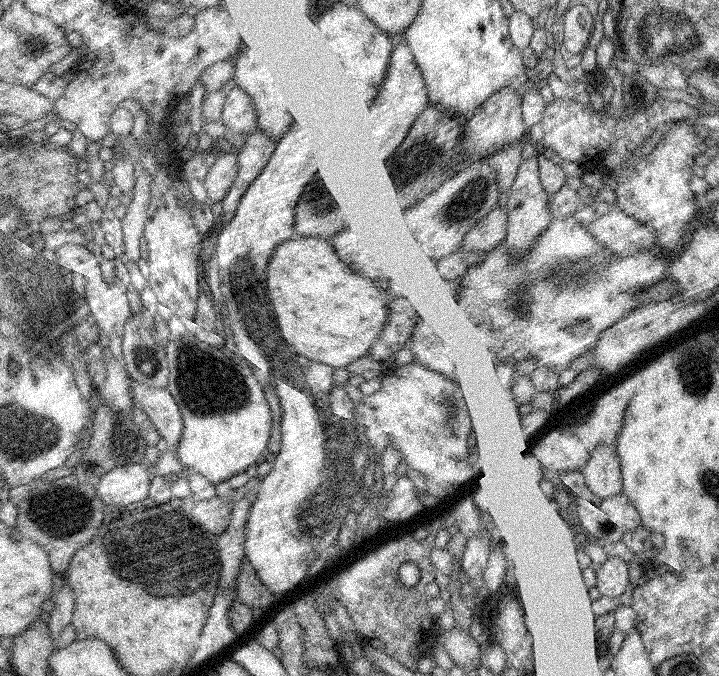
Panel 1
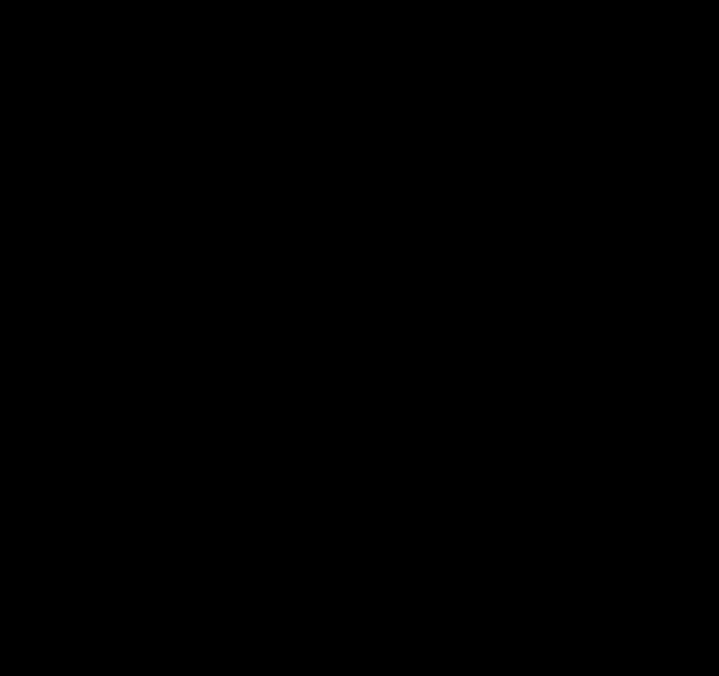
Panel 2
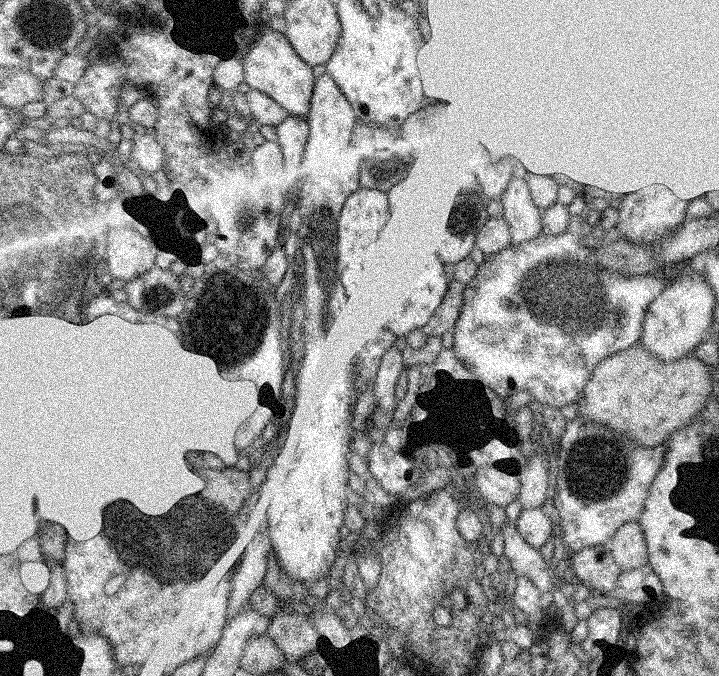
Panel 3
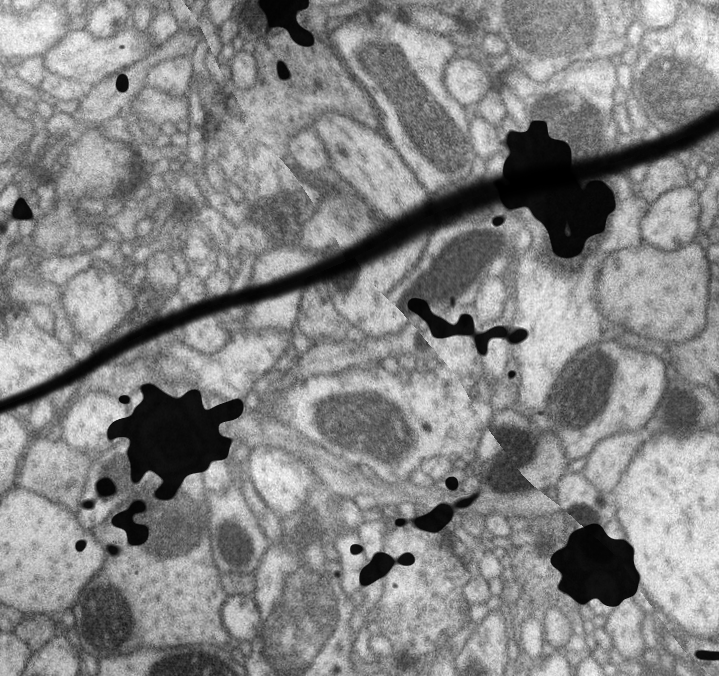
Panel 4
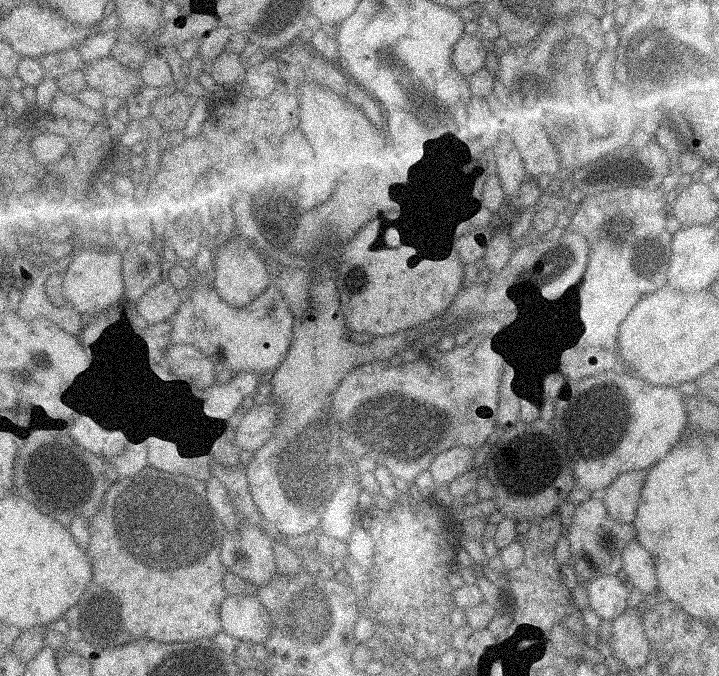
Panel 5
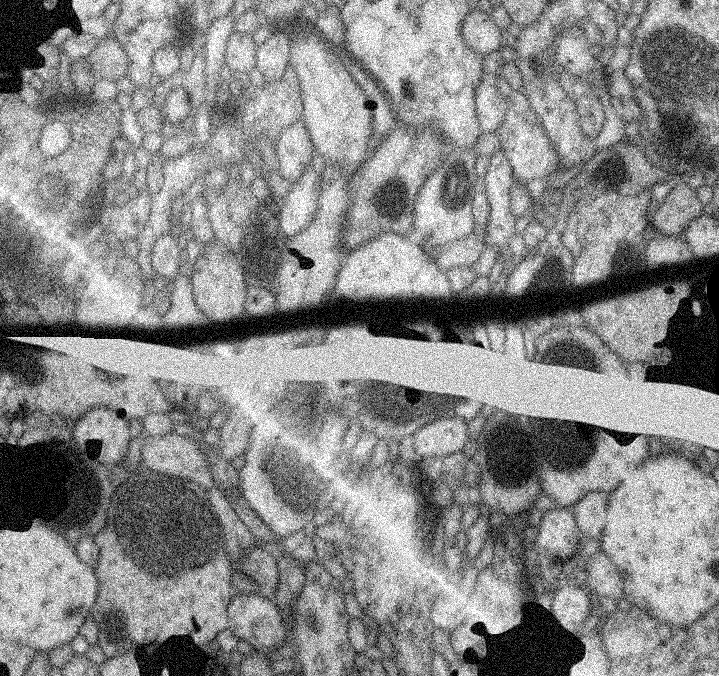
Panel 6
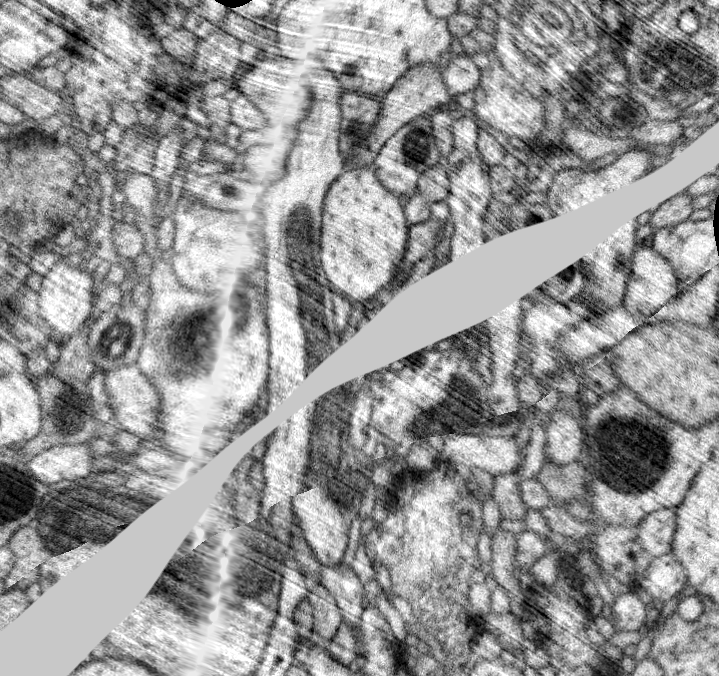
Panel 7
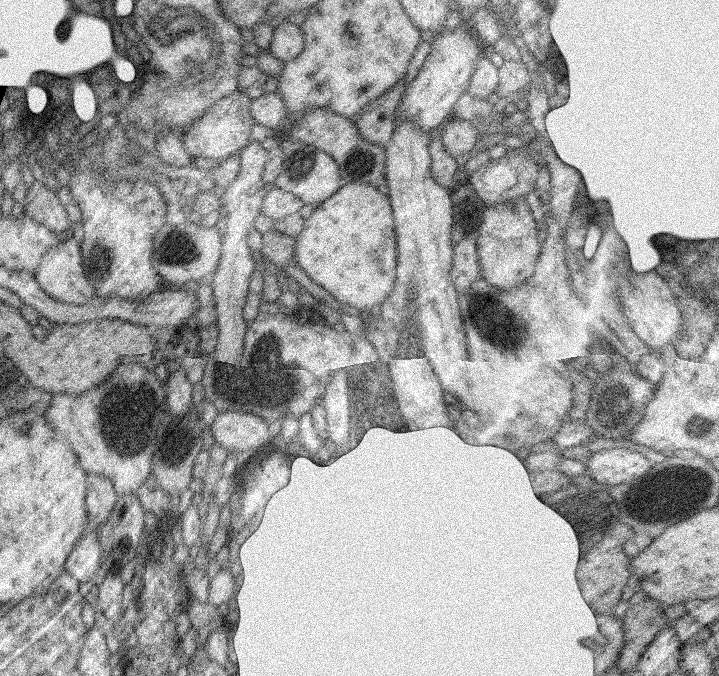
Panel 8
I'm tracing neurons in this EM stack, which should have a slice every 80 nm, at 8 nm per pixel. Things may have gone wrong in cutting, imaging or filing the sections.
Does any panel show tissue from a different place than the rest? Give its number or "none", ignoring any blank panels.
none

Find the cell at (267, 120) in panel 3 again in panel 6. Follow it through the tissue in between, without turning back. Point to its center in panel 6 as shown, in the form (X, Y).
(273, 57)

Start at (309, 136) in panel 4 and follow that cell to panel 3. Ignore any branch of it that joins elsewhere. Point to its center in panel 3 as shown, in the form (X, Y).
(268, 162)

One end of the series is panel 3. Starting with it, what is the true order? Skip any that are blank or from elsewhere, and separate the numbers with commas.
3, 1, 7, 8, 6, 5, 4

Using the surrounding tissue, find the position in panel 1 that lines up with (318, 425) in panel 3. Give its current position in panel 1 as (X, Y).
(301, 460)

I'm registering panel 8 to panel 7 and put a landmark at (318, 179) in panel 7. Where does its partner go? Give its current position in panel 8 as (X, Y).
(402, 186)

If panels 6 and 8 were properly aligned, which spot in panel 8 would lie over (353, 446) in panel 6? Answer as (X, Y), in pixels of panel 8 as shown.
(320, 441)

